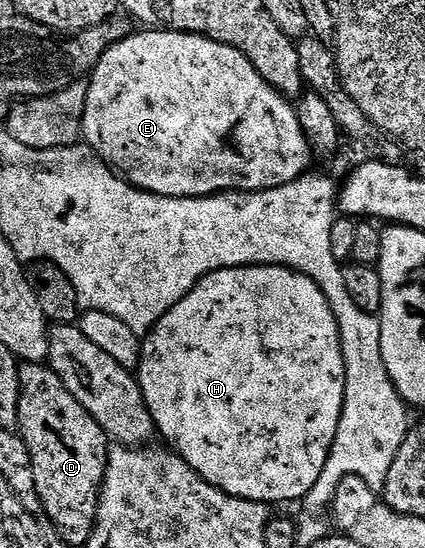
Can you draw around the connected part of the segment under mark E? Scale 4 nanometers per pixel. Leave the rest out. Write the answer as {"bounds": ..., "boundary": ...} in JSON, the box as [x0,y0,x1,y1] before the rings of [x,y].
{"bounds":[81,28,313,198],"boundary":[[[147,28],[142,32],[144,34],[128,33],[125,40],[114,42],[90,71],[91,78],[89,77],[87,82],[81,138],[112,170],[126,178],[137,189],[148,190],[150,194],[166,198],[204,198],[210,194],[224,192],[268,190],[295,182],[308,173],[310,166],[307,165],[310,164],[311,158],[313,159],[313,151],[303,134],[296,107],[262,78],[241,51],[215,42],[212,38],[204,38],[202,34],[185,34],[181,30],[162,28]]]}

